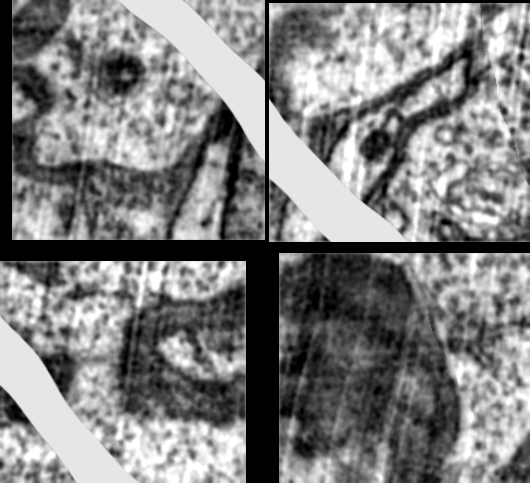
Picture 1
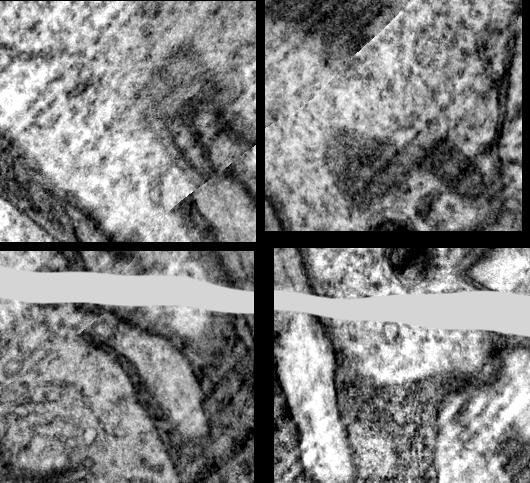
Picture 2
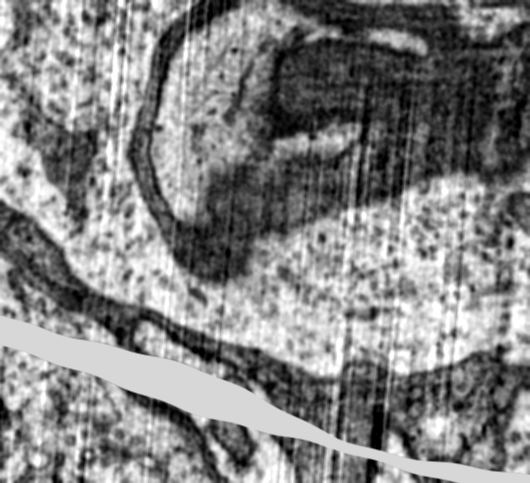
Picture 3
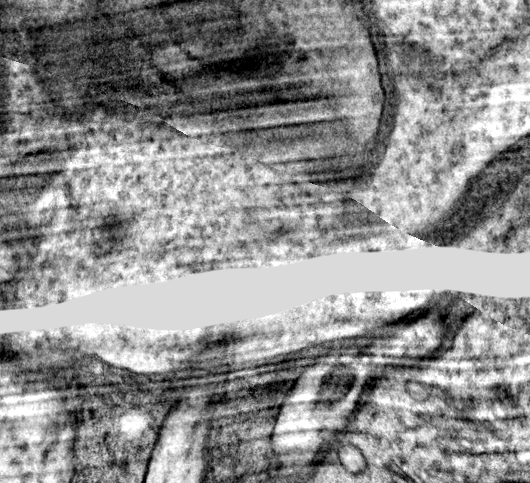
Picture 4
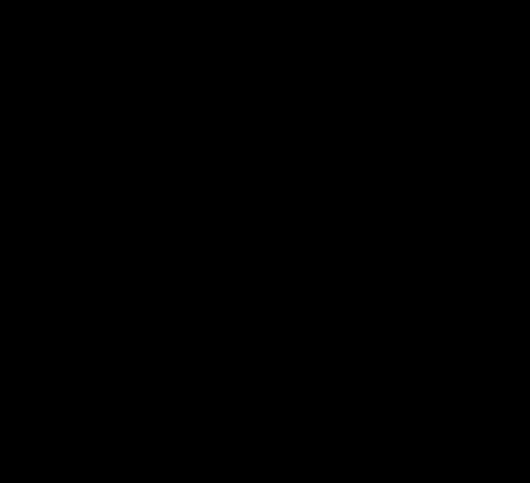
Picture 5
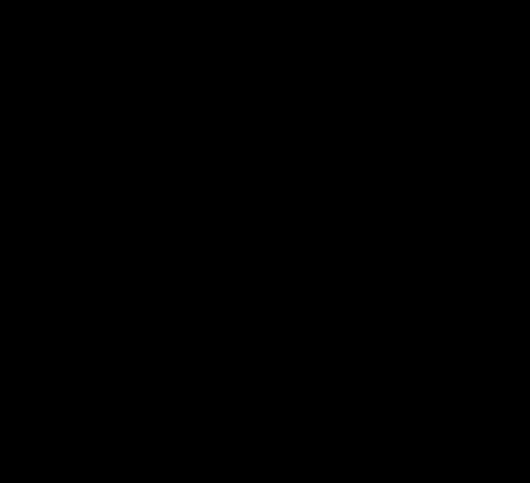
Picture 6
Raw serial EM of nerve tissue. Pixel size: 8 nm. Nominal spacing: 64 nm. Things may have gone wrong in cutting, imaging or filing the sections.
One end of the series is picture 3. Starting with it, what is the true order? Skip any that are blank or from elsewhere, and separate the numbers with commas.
3, 4, 1, 2

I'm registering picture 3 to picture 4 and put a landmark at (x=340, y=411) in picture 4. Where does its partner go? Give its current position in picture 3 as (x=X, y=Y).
(x=222, y=453)

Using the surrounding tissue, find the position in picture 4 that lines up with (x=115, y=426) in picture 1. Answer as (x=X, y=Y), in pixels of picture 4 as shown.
(x=114, y=109)

